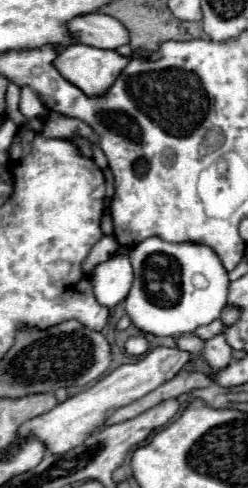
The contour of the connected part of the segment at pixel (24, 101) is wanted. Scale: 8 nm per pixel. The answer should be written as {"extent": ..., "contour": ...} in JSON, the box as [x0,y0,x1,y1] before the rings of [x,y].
{"extent":[18,86,46,118],"contour":[[[24,86],[20,92],[20,108],[18,108],[26,118],[38,118],[38,116],[46,116],[46,108],[42,106],[40,98],[34,94],[34,90],[30,90],[30,86]]]}

